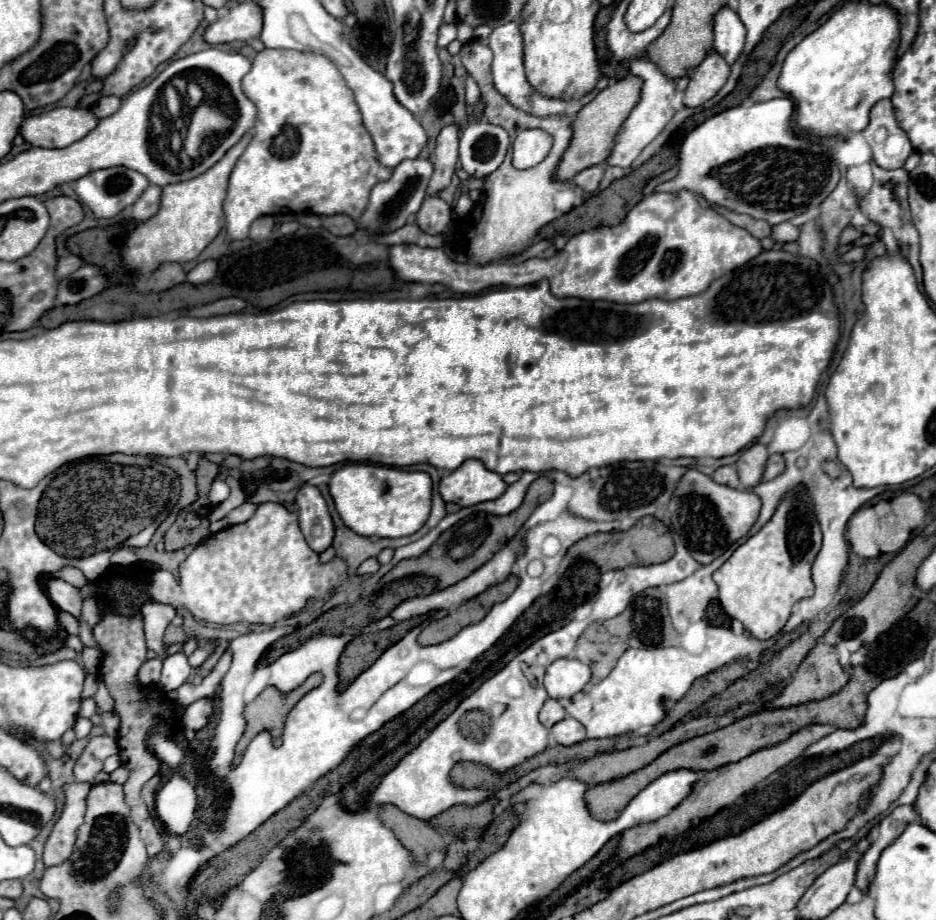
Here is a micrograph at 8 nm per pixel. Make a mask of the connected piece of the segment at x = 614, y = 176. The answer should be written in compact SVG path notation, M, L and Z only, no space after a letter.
M607 168L607 172L605 172L605 178L603 178L603 182L601 182L601 186L597 188L597 192L601 192L601 190L605 190L613 180L619 180L619 178L623 178L627 174L627 170L625 168Z

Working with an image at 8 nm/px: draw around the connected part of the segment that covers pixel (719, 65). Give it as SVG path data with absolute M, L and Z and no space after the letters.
M713 50L709 56L691 72L691 82L683 92L683 104L687 108L697 108L711 100L729 78L729 64Z

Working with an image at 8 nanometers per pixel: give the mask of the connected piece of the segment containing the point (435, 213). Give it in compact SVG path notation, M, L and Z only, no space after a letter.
M427 196L417 212L417 226L427 234L441 234L451 224L451 206L439 196Z

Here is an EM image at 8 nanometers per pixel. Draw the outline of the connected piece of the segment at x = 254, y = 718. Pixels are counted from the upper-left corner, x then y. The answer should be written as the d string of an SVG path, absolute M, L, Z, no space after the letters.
M315 672L311 674L301 686L297 686L295 690L283 694L277 688L269 686L265 688L247 708L245 708L245 718L247 718L247 730L243 734L243 738L237 744L235 750L235 760L233 764L241 762L241 756L245 752L245 748L249 746L249 742L261 732L261 730L271 730L273 734L273 744L279 746L281 744L281 734L283 734L283 726L285 726L285 718L291 712L291 708L313 688L317 688L323 680L323 674Z

